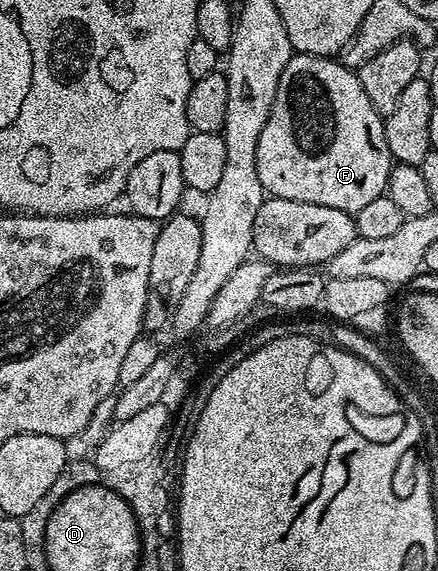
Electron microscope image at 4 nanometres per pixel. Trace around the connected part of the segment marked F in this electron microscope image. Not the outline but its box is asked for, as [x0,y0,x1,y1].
[257,53,394,214]

